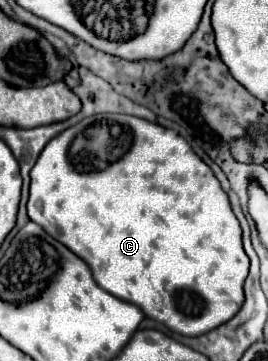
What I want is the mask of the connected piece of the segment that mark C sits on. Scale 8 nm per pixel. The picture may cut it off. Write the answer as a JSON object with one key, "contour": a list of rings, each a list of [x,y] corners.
{"contour":[[[96,114],[90,116],[76,126],[64,130],[56,138],[52,138],[42,154],[38,156],[34,168],[30,170],[30,198],[28,198],[28,216],[32,222],[40,224],[52,238],[62,242],[66,248],[70,248],[78,258],[82,258],[90,270],[94,280],[112,296],[118,296],[126,302],[138,304],[138,308],[168,326],[170,330],[184,334],[184,336],[200,336],[204,332],[210,332],[230,320],[244,304],[244,280],[248,276],[248,256],[242,248],[242,230],[240,222],[234,216],[228,196],[222,190],[220,182],[216,180],[214,172],[194,154],[190,144],[176,134],[174,130],[168,130],[164,126],[158,126],[154,122],[128,116],[128,114]]]}

